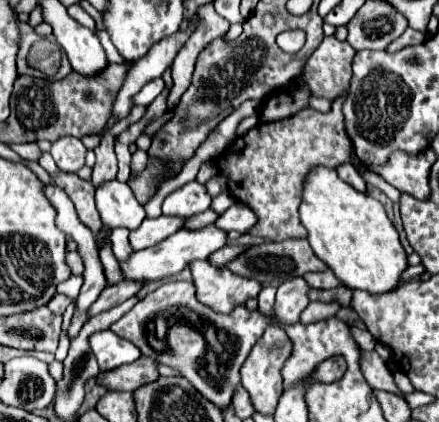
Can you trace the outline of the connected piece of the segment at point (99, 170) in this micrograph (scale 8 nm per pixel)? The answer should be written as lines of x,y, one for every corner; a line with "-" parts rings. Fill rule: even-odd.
134,106
132,112
124,120
117,122
112,128
106,130
100,146
94,150
96,152
96,166
92,170
92,184
94,186
100,186
100,184
116,178
116,172
118,172
118,168
116,168
116,154
114,154
116,137
130,124
139,121
145,112
145,107

